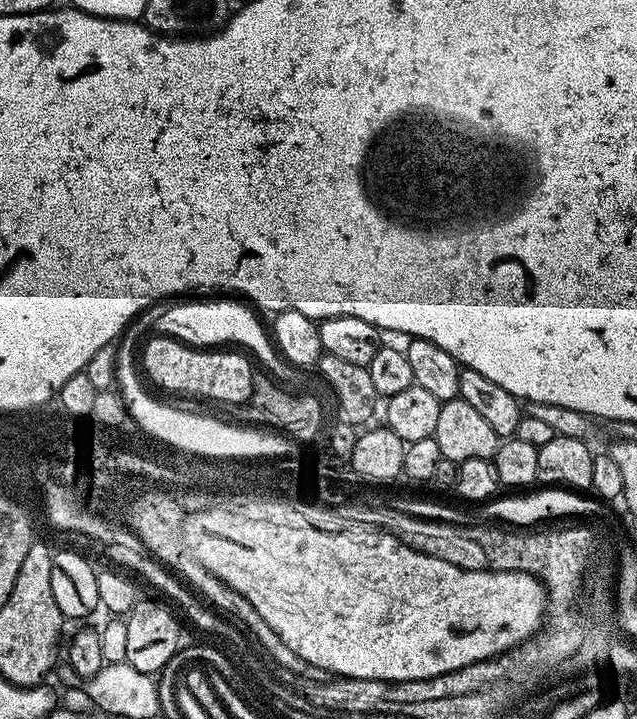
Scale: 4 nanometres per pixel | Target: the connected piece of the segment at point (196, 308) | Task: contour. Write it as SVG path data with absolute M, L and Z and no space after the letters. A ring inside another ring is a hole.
M220 298L208 302L186 302L164 311L156 322L155 331L181 340L192 347L222 348L235 346L254 352L257 363L262 363L267 373L290 372L291 365L275 348L267 329L260 324L258 315L247 303L234 298Z

